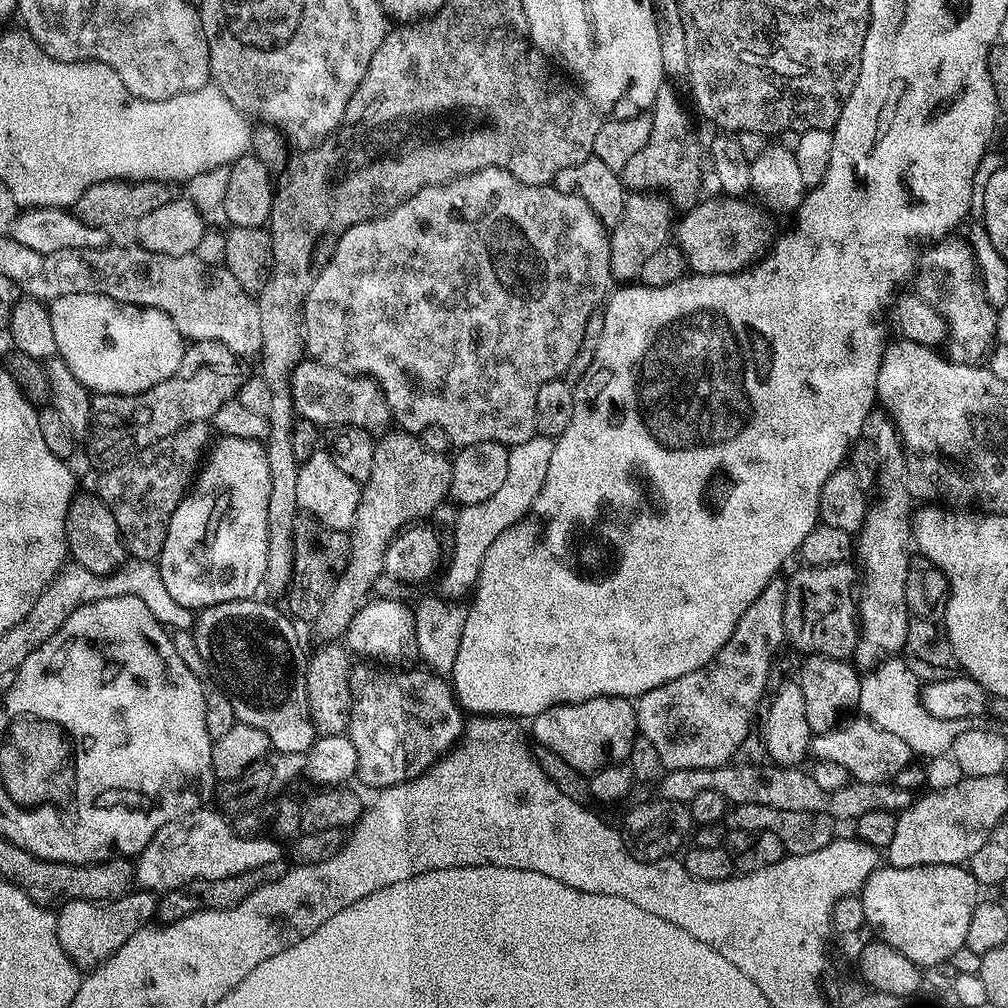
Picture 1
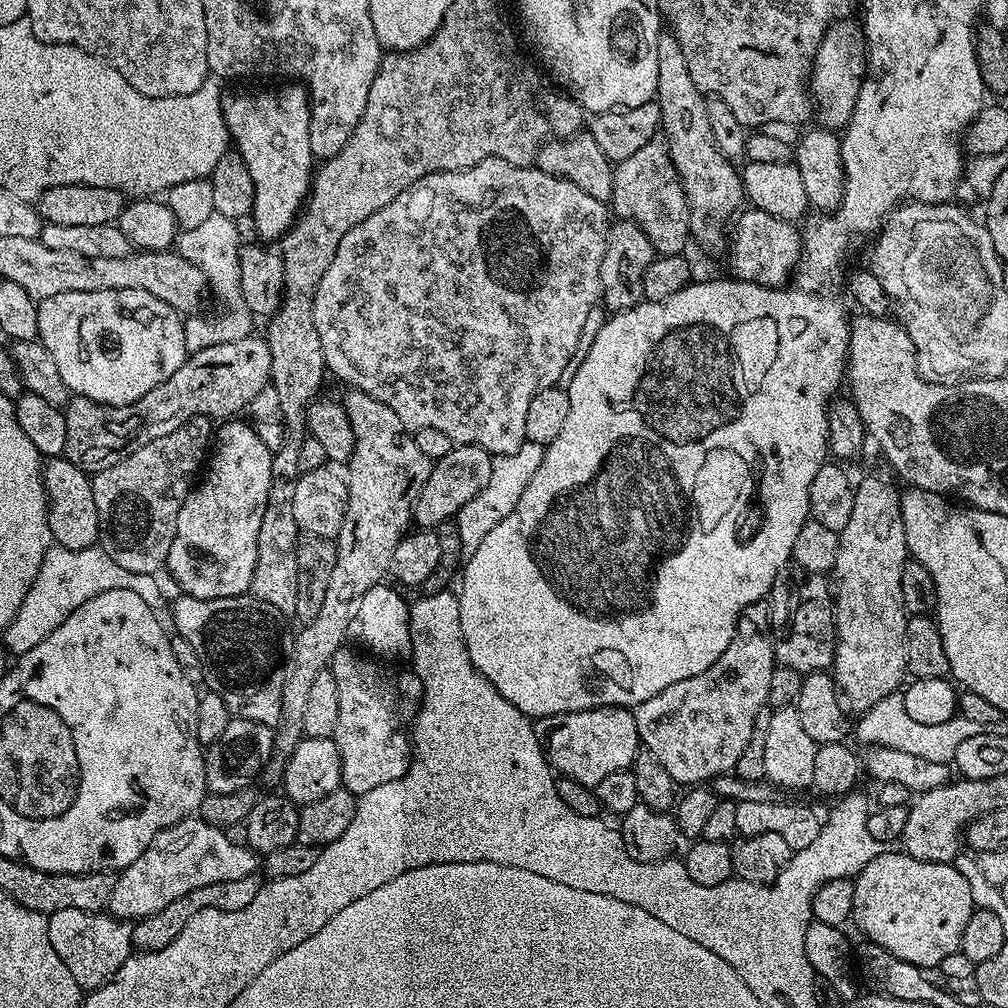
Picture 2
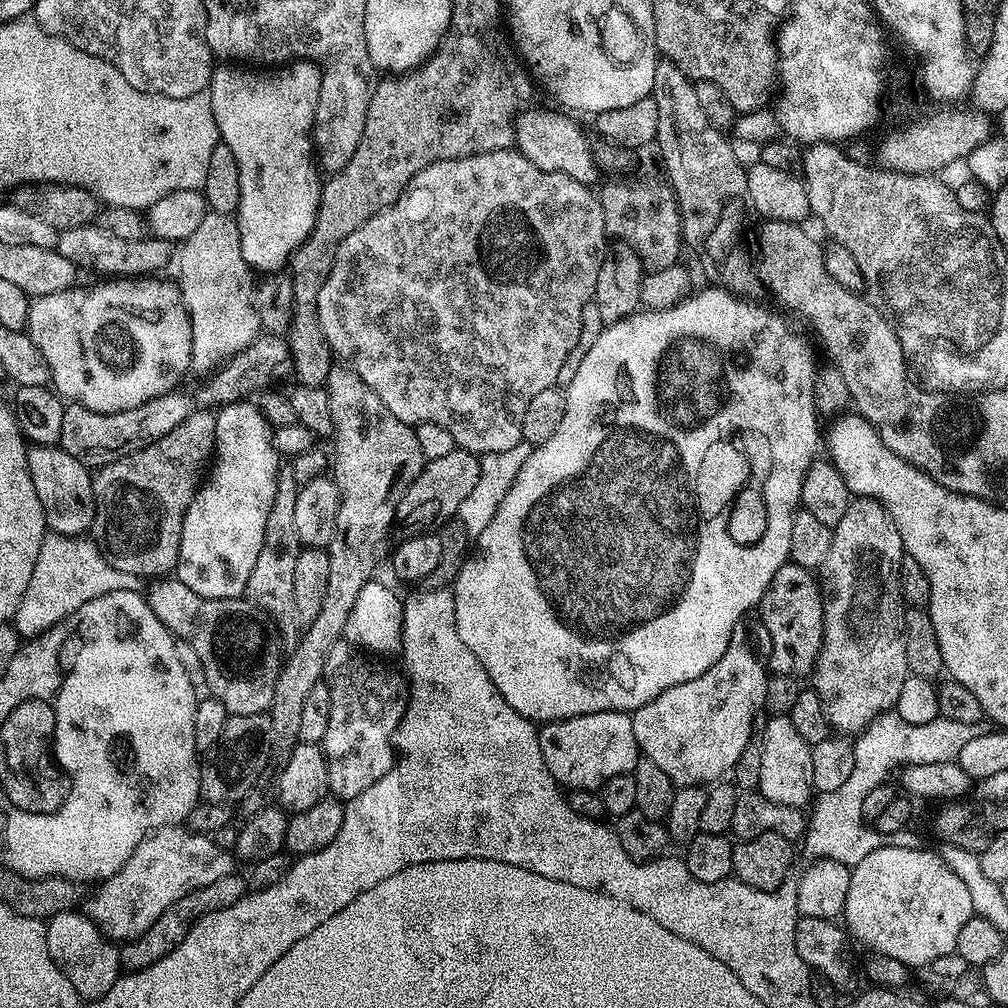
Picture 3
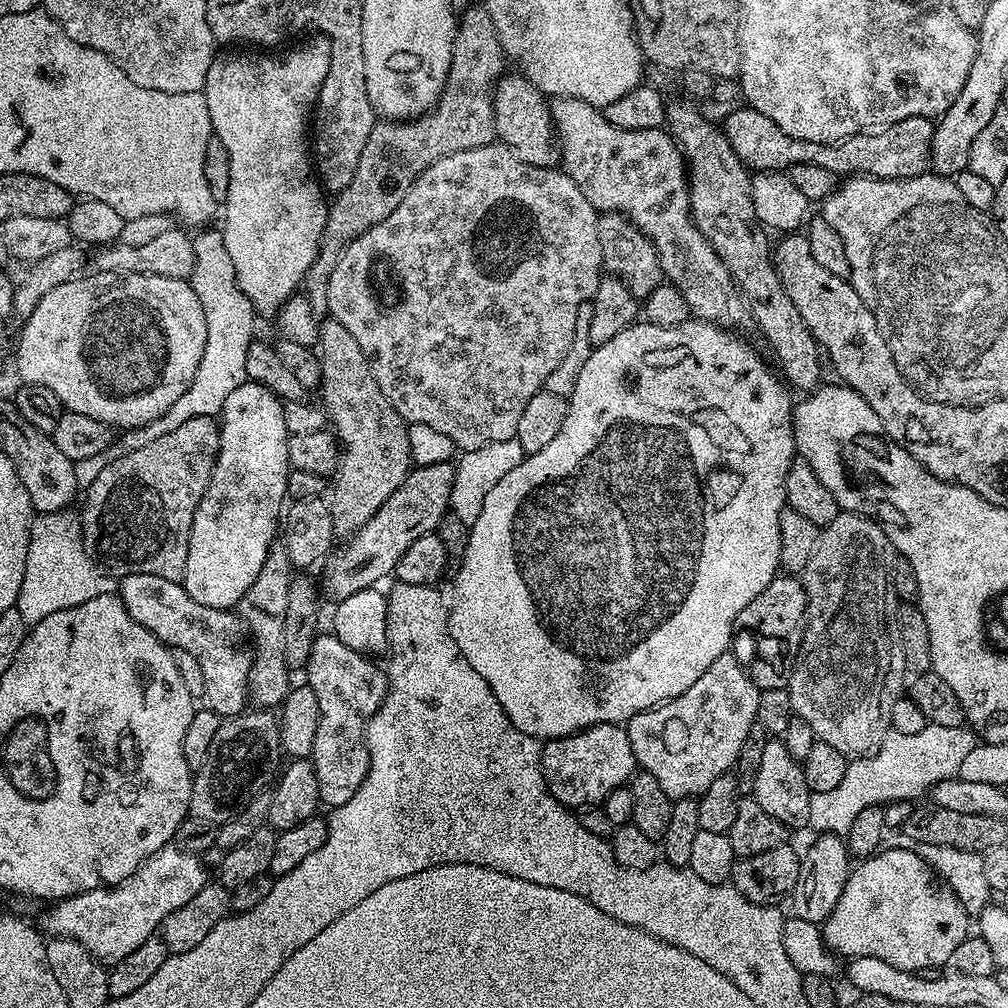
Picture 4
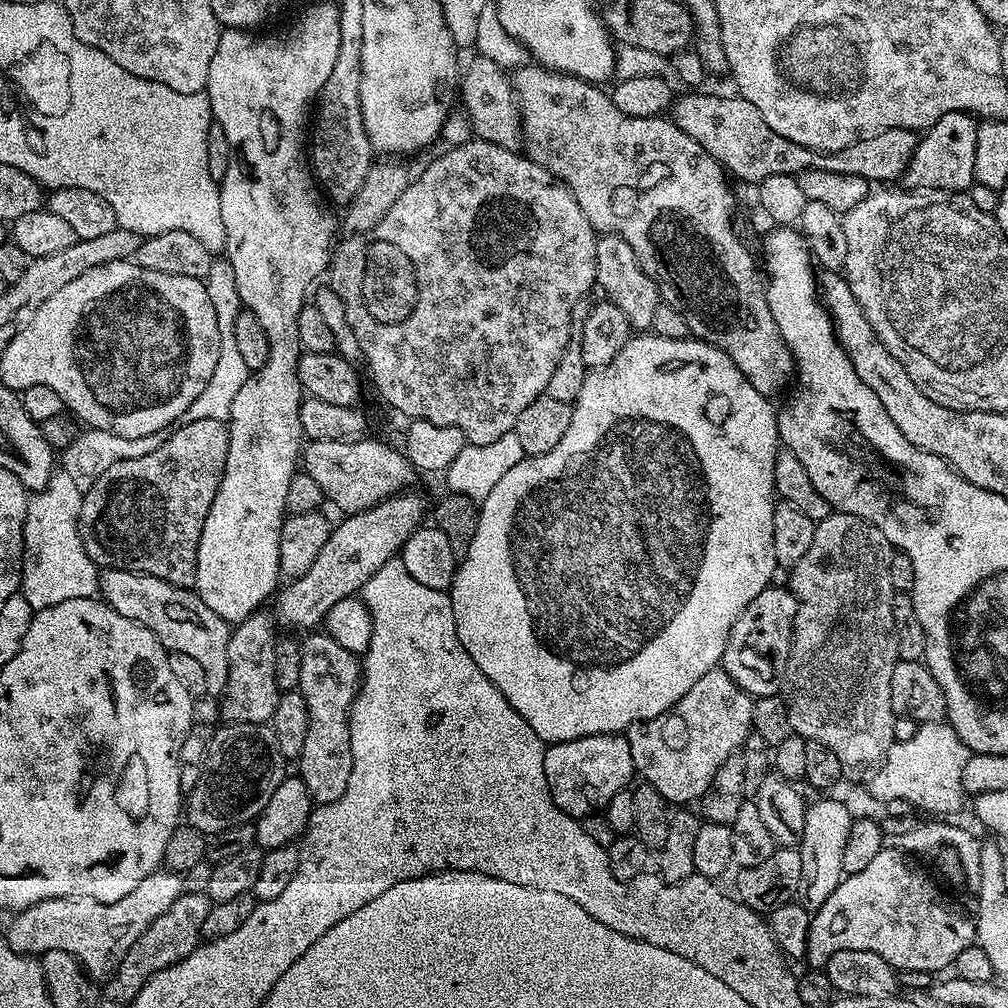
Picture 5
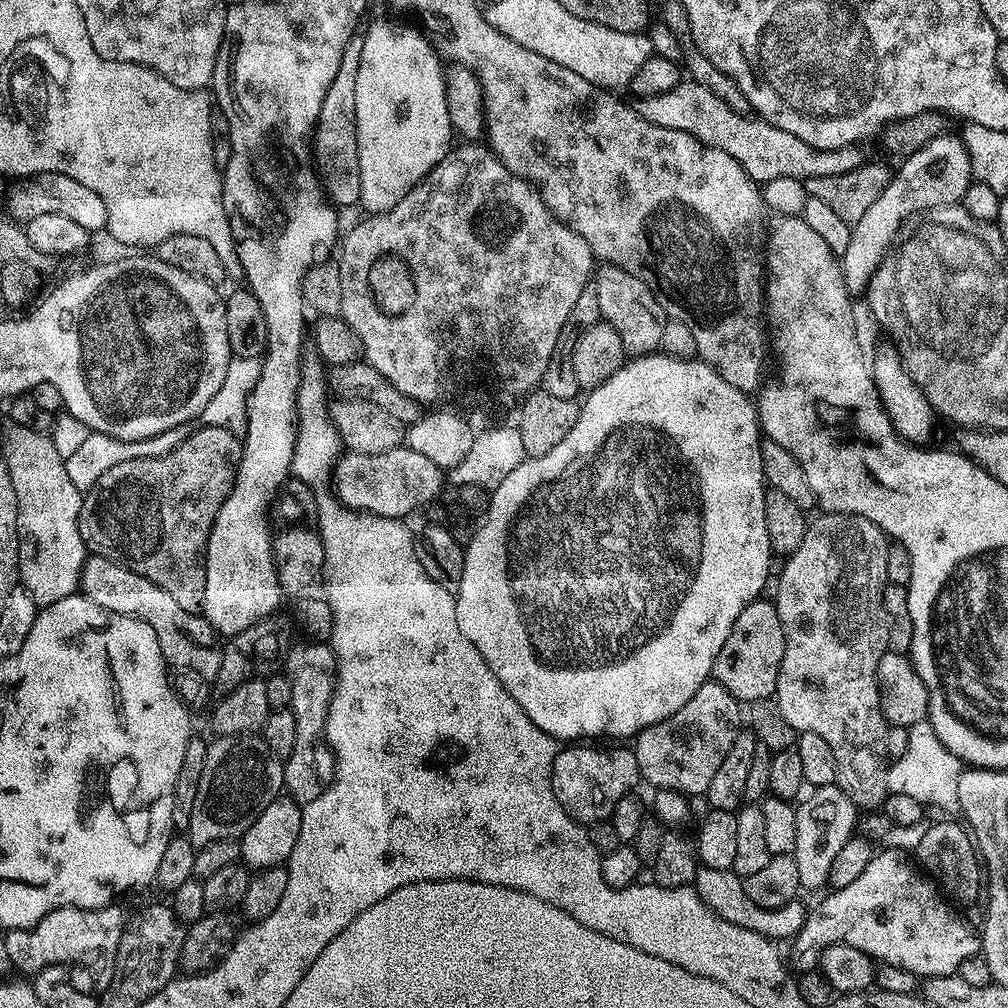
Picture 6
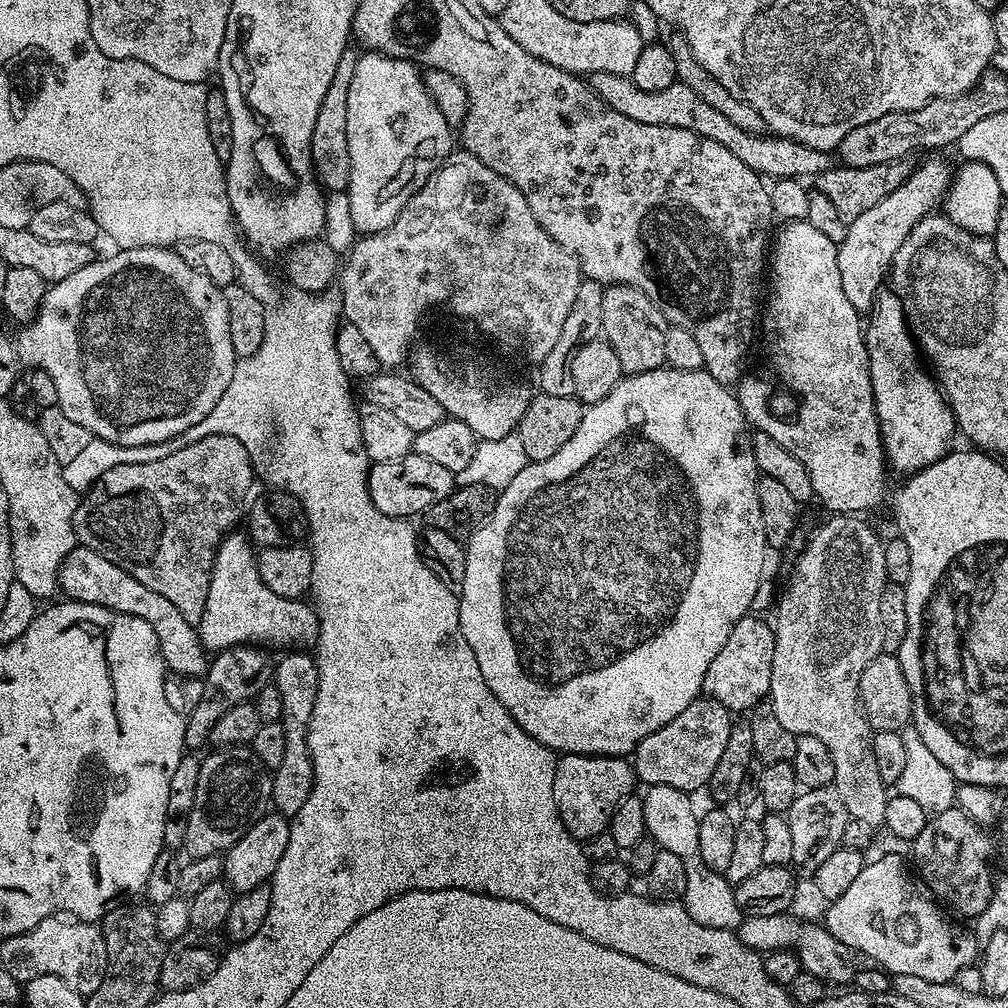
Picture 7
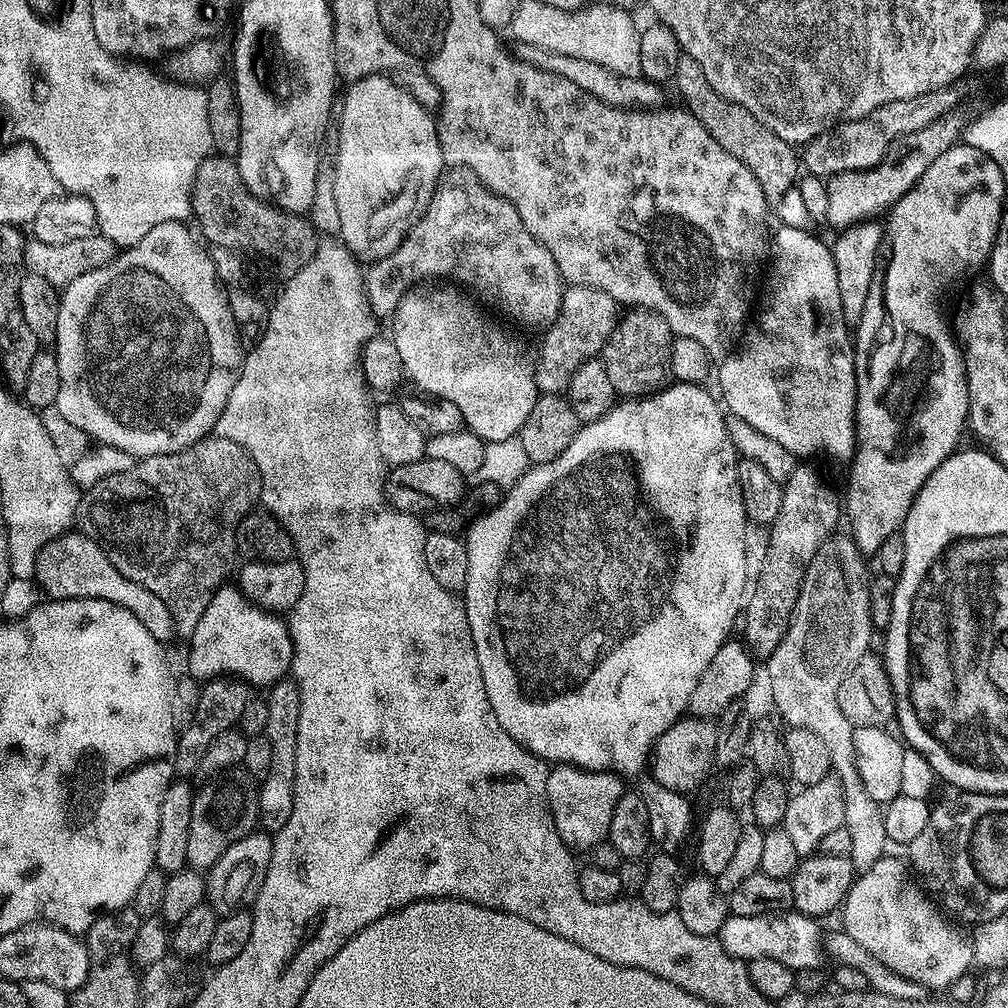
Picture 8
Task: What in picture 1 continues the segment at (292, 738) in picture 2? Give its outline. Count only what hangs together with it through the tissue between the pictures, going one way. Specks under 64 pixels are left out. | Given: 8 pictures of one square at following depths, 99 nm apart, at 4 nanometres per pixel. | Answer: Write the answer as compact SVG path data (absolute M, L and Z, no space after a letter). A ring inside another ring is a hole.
M401 430L388 432L384 437L376 440L374 450L374 466L370 469L370 478L360 489L360 501L358 502L358 514L350 529L350 539L352 545L348 551L348 561L338 578L338 582L330 590L326 602L322 606L322 614L314 622L316 632L324 642L336 642L347 633L350 622L354 614L363 604L368 603L372 587L376 584L376 579L384 576L384 559L386 550L392 544L395 536L400 535L405 528L415 525L417 522L424 522L428 515L446 500L450 488L450 478L452 477L452 461L443 452L435 452L427 448L419 435Z

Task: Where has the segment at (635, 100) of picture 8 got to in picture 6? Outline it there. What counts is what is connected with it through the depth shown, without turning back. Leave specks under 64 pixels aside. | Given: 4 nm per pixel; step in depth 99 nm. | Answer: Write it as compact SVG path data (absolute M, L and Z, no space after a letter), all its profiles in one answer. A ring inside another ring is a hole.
M691 78L681 79L674 90L666 90L666 94L651 96L646 100L637 99L634 107L636 113L646 122L654 122L654 126L662 126L666 130L682 130L682 134L690 134L698 138L706 146L714 146L714 150L722 150L746 170L746 174L762 186L766 182L774 182L774 178L798 178L806 181L810 178L826 178L830 174L850 174L850 170L858 170L866 162L863 147L851 144L834 150L822 150L802 142L802 138L794 138L794 134L786 134L786 130L778 130L770 122L760 119L755 114L730 110L718 94L714 94L706 86Z

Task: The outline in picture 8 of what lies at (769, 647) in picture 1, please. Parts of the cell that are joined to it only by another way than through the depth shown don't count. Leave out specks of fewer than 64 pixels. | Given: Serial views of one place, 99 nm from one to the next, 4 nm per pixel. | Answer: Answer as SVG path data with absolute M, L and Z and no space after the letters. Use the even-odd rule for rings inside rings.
M685 714L676 720L652 745L650 772L652 768L652 776L660 783L659 787L681 794L692 794L695 788L702 787L704 779L714 772L719 733L717 721L706 716Z

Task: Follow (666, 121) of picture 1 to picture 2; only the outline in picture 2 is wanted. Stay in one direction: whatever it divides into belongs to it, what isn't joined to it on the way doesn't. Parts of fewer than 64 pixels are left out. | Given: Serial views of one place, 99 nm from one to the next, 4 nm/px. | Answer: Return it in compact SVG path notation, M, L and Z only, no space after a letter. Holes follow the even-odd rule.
M663 139L646 142L642 150L630 154L613 167L614 190L610 208L619 219L634 222L650 238L653 253L678 256L690 244L690 210L678 170Z

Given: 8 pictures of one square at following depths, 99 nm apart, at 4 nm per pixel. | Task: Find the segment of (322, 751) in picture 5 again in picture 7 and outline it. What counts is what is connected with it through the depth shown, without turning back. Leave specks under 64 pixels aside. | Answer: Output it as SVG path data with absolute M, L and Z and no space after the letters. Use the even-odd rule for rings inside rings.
M292 650L274 664L274 683L278 694L282 694L282 714L280 725L286 730L286 754L282 757L282 766L271 773L271 807L281 816L291 818L306 806L314 782L314 766L308 749L308 727L310 714L314 714L314 698L318 694L318 670L316 661L307 651Z

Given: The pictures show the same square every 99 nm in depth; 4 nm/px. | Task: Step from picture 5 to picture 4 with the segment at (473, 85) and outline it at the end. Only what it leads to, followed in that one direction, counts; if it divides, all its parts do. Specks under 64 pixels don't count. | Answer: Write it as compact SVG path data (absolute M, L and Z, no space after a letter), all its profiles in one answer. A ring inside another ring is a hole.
M505 74L496 81L492 93L494 122L499 143L511 148L522 162L539 168L556 168L560 164L560 149L552 110L543 92L538 91L523 74Z

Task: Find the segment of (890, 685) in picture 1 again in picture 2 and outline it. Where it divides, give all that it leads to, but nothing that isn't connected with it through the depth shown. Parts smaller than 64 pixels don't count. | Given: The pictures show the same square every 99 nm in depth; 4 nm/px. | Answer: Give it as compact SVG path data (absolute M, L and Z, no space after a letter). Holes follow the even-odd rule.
M893 694L882 698L880 702L874 702L855 721L854 736L864 743L864 746L877 748L893 748L894 750L906 750L906 754L918 754L918 758L930 758L930 762L942 762L948 764L955 761L958 754L958 746L966 742L966 738L974 738L974 734L982 734L986 730L982 722L974 722L964 715L942 722L938 726L925 726L923 722L917 722L906 714L903 695Z

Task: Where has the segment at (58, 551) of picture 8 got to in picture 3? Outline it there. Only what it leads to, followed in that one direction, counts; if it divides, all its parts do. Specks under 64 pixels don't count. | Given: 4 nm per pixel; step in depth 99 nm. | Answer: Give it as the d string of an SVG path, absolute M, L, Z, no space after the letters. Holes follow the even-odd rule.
M160 578L153 584L156 585L146 592L150 610L177 640L194 646L198 658L202 658L202 670L206 674L206 688L211 699L222 702L229 716L267 713L282 667L280 640L272 629L273 621L246 598L202 598L202 594L194 594L190 586L175 578Z

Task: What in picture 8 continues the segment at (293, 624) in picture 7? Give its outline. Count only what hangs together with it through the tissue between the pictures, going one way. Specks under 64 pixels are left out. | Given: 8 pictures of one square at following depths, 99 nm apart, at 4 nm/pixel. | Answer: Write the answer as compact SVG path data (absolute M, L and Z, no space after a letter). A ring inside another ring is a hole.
M225 586L219 588L210 598L210 606L198 621L194 634L187 641L187 671L201 682L207 682L218 676L235 676L243 678L249 685L264 684L271 686L289 675L292 667L292 635L287 623L277 613L268 612L247 599L239 587Z

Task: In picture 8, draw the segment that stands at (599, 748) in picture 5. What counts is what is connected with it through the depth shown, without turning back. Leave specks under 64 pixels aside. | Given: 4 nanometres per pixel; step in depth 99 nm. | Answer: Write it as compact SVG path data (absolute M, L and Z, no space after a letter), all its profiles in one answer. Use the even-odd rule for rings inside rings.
M557 764L549 767L546 794L548 805L558 826L562 842L573 850L591 850L596 844L608 840L610 818L618 800L626 792L625 781L615 772L592 772L588 768L575 768L573 764Z

